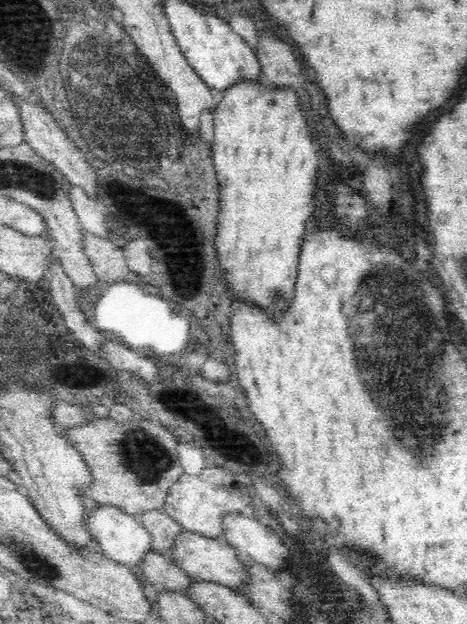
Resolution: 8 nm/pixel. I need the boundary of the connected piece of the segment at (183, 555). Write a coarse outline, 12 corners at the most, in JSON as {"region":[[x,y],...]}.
{"region":[[181,530],[172,566],[231,588],[246,580],[237,552],[220,538]]}

